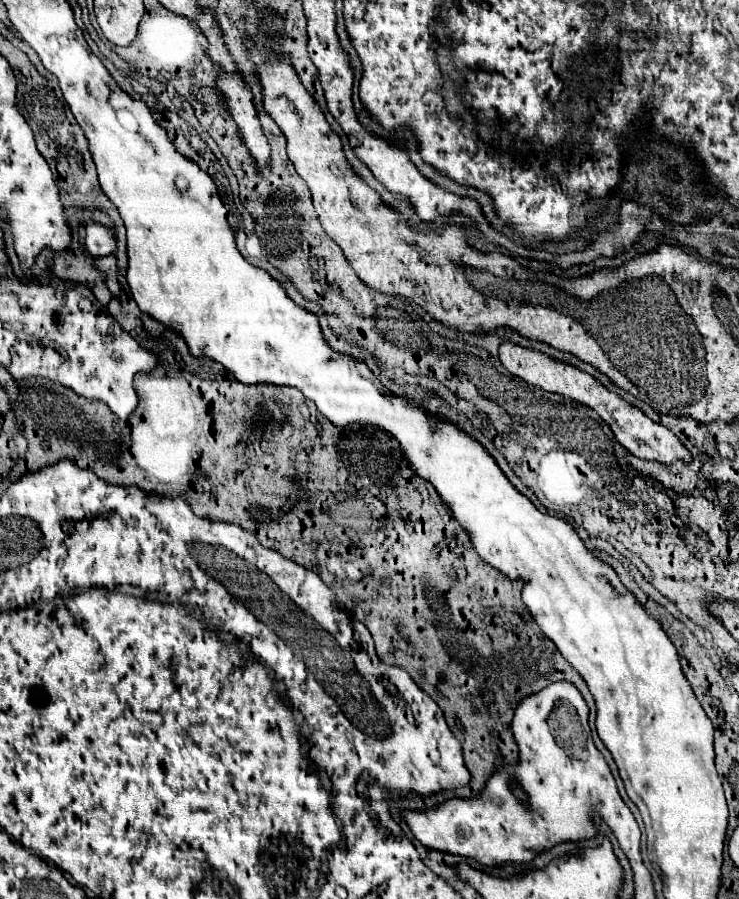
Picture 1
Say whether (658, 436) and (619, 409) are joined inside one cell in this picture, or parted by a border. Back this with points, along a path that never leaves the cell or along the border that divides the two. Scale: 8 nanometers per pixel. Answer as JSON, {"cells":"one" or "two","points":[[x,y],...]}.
{"cells":"one","points":[[659,434]]}

